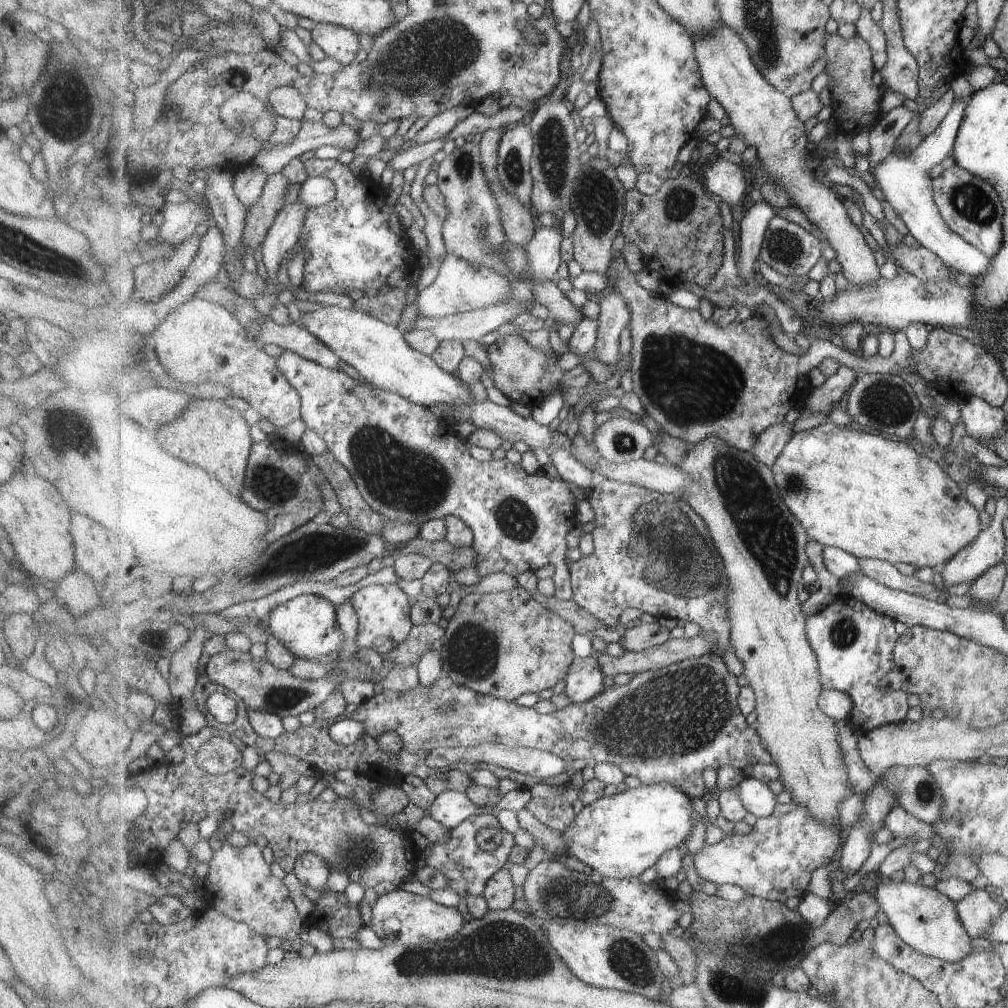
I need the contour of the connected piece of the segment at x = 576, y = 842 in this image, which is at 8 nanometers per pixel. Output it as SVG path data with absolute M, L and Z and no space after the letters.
M673 782L661 784L641 785L628 788L623 792L611 796L601 797L599 800L583 806L582 811L571 822L571 826L563 832L567 842L567 854L589 866L593 872L598 871L604 877L616 879L639 878L645 870L656 866L663 852L680 848L699 819L689 797Z

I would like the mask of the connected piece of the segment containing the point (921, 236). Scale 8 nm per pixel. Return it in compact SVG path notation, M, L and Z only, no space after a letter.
M971 94L955 102L947 118L941 122L941 126L931 136L927 136L915 150L906 154L887 156L876 170L870 170L870 174L876 180L876 188L882 192L884 200L896 211L921 247L932 250L951 270L977 278L989 274L989 270L993 268L993 258L989 258L988 254L983 254L976 246L969 244L945 222L935 199L933 178L929 177L931 168L943 162L945 158L954 156L955 140L963 124L969 100Z

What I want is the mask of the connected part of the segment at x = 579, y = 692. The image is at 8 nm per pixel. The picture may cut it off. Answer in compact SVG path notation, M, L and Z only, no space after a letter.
M577 657L565 681L565 694L572 703L589 702L605 690L605 674L598 659Z

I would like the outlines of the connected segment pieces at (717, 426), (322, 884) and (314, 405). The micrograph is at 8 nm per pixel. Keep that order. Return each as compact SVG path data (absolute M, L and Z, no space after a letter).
M617 252L614 256L615 284L631 306L629 329L632 337L630 370L633 372L633 392L641 398L643 408L660 424L661 430L673 438L691 444L701 444L707 438L719 438L737 450L753 450L761 434L769 427L781 424L789 410L796 408L801 412L805 409L813 388L809 372L829 357L837 358L843 366L862 374L898 375L901 371L917 371L911 358L909 338L905 337L904 332L893 332L894 347L888 357L881 357L879 354L871 358L857 356L846 347L842 348L822 339L811 339L811 347L801 356L790 354L781 350L773 338L769 338L769 326L765 326L765 322L761 322L754 314L746 320L734 319L729 325L719 328L713 320L705 320L701 312L687 310L677 306L666 296L643 289L637 283L636 275L631 272L623 252Z
M303 854L296 862L294 874L303 886L324 890L331 876L331 869L319 854Z
M283 351L278 358L278 362L283 376L289 380L295 387L295 390L301 395L301 420L305 423L306 428L309 428L309 430L312 430L313 433L322 438L327 444L328 450L340 459L343 466L347 467L349 474L353 475L353 480L355 480L354 484L357 484L357 488L359 488L361 494L364 494L365 500L367 500L369 506L372 506L373 510L376 510L379 514L383 514L385 518L391 521L401 522L401 524L419 524L419 526L430 520L439 520L440 518L452 516L455 516L455 518L462 518L463 522L466 522L467 526L473 530L474 540L471 548L479 554L479 564L475 566L474 571L481 580L485 579L487 575L497 571L506 572L517 578L527 570L535 572L535 570L539 570L539 568L543 568L543 566L552 565L554 568L553 581L557 598L559 598L559 600L566 600L567 602L572 600L571 588L561 588L561 580L557 580L557 573L561 568L561 566L559 566L559 564L561 564L561 548L563 548L563 552L567 552L567 532L569 532L571 528L575 528L575 524L578 524L577 520L575 520L575 510L577 510L575 504L578 503L578 500L573 496L573 490L571 490L572 485L575 486L573 482L562 478L560 478L560 480L557 480L557 478L549 478L542 469L538 471L538 474L529 474L529 471L526 471L524 466L521 466L521 463L513 463L506 458L483 462L477 461L471 456L471 452L469 452L469 448L471 448L470 444L457 435L454 428L455 425L450 424L434 409L413 404L413 402L401 398L399 394L391 394L391 392L381 390L375 386L373 386L373 388L369 385L366 386L351 378L351 376L345 372L331 370L331 368L303 358L300 354L295 354L293 351Z

